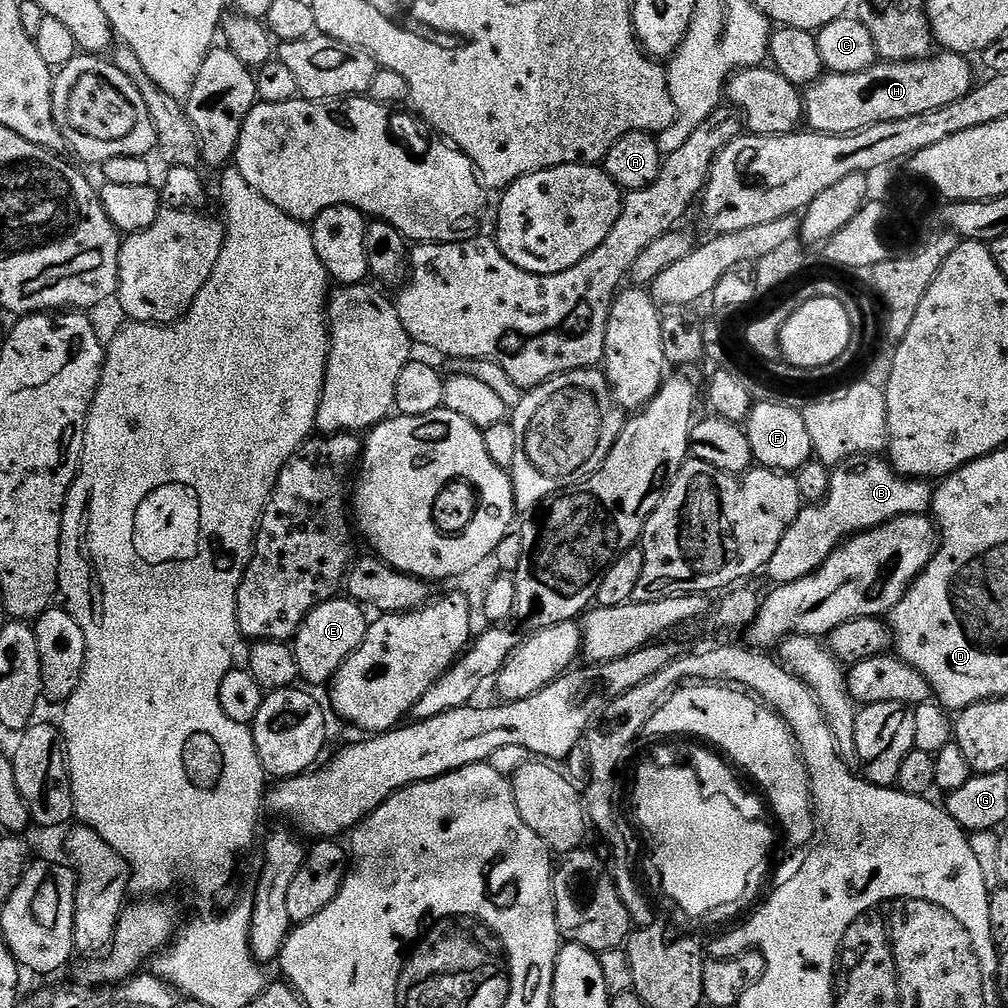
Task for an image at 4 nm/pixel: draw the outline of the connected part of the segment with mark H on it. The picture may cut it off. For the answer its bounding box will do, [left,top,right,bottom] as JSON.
[803,50,974,136]

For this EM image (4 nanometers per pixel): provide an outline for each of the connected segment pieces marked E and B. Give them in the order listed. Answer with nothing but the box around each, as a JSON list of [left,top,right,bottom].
[[294,598,370,685],[766,455,933,584]]

